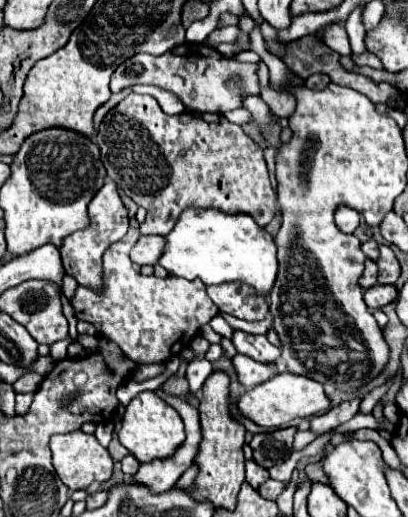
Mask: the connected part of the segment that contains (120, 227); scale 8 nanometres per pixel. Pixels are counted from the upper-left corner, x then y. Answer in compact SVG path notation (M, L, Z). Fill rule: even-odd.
M107 182L89 202L89 218L91 224L87 230L83 232L75 232L69 234L69 238L65 238L65 242L61 244L61 258L63 258L63 268L67 274L75 276L77 282L81 286L89 286L89 288L101 288L101 256L103 252L117 240L121 240L127 230L129 230L129 216L127 216L127 208L117 192L115 182Z

